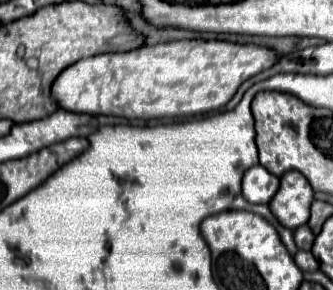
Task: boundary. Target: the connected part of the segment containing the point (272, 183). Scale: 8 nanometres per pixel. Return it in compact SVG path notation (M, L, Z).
M260 165L250 167L242 179L242 195L248 203L268 203L276 195L278 187L280 179Z

